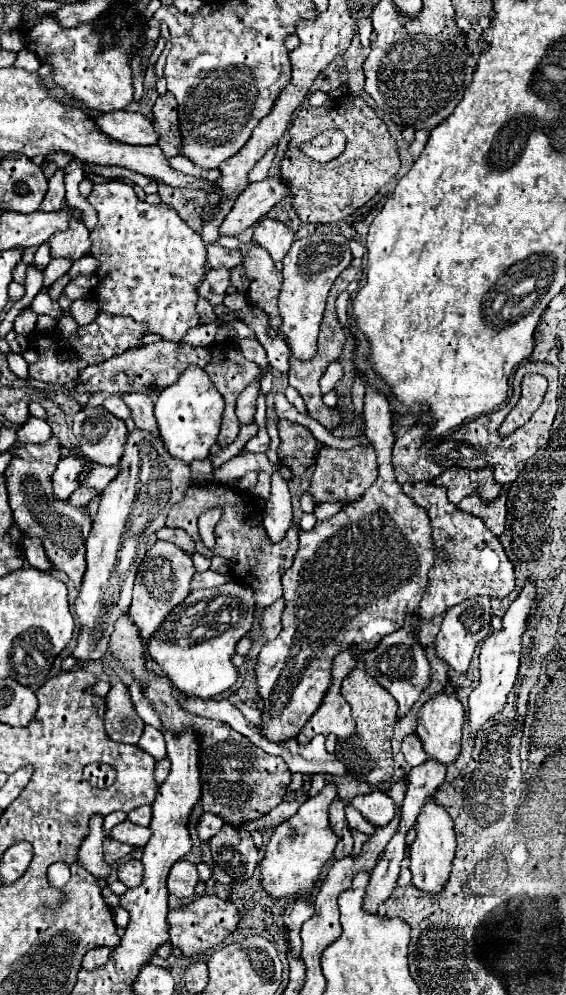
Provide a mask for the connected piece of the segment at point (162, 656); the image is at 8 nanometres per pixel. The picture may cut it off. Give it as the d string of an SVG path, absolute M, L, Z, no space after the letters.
M237 582L209 590L191 590L187 600L175 606L147 640L147 650L179 692L209 700L235 684L237 668L231 664L231 656L235 654L239 638L249 632L253 612L251 588Z

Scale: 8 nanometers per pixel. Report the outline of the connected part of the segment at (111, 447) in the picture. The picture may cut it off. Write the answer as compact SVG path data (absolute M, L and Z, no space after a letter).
M81 408L73 418L73 434L77 448L101 466L117 466L123 456L127 436L125 422L111 416L105 408Z

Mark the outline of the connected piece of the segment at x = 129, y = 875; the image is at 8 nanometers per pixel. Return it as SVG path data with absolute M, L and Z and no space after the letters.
M127 860L127 862L119 864L117 876L129 888L139 886L139 882L143 880L143 864L141 864L141 860Z

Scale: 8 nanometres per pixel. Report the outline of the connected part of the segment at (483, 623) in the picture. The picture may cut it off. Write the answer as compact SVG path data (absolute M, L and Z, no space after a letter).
M477 596L471 600L463 600L463 604L451 606L443 614L441 630L437 634L435 646L437 646L437 656L443 658L451 668L457 672L465 672L475 648L489 636L491 630L491 598L489 596Z

